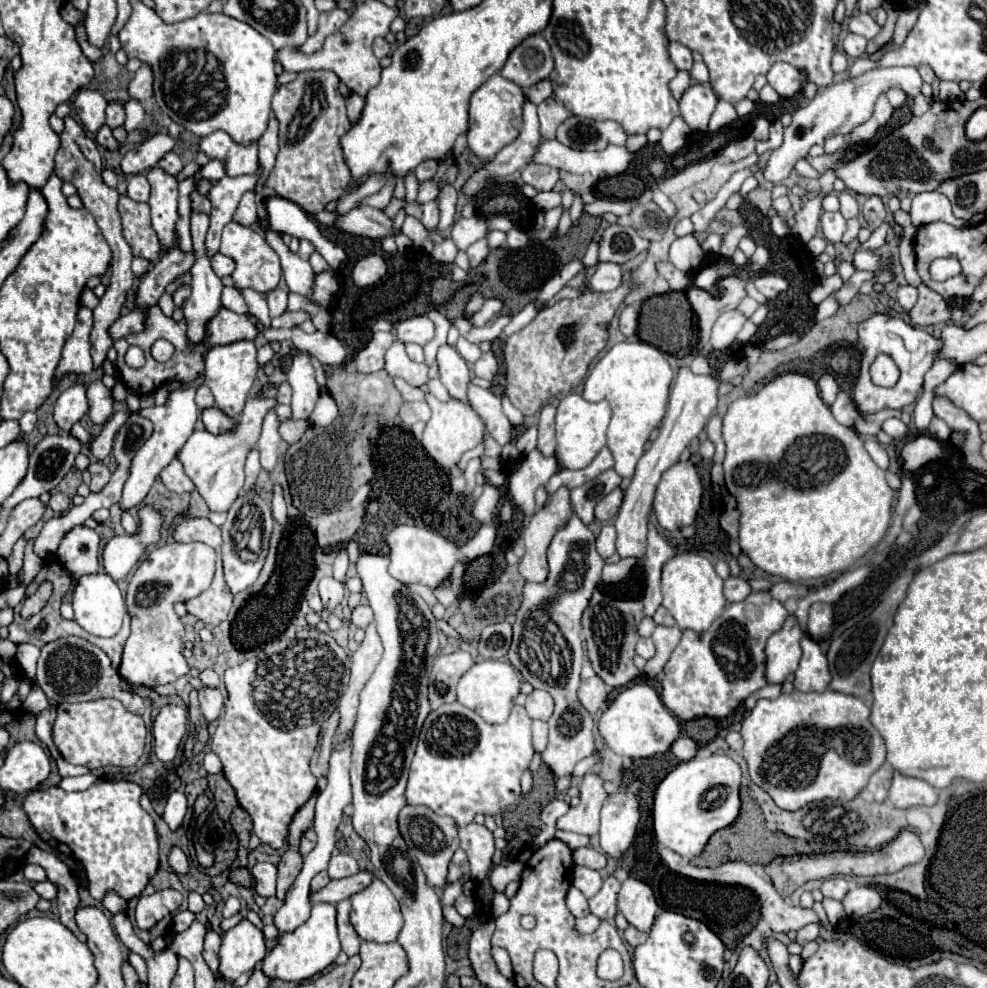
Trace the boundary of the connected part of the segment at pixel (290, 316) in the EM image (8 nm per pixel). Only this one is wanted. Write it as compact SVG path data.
M286 311L284 315L274 317L270 325L272 325L274 329L278 329L278 327L292 327L292 325L300 325L300 323L302 323L302 321L306 321L306 319L310 319L310 317L306 317L306 315L304 315L304 313L300 313L300 311L296 311L296 313Z

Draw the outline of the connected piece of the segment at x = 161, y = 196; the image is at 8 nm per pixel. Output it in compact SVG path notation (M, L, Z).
M154 167L146 175L152 185L150 209L152 209L152 229L160 239L160 247L164 251L176 247L176 221L178 215L178 181L168 177L162 169Z

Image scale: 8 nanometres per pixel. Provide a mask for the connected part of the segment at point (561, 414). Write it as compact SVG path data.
M570 393L562 397L556 413L556 437L558 437L558 447L556 447L556 459L558 465L564 469L582 469L592 463L592 459L598 455L598 451L606 445L606 429L610 423L612 411L606 401L600 403L590 403L584 397Z

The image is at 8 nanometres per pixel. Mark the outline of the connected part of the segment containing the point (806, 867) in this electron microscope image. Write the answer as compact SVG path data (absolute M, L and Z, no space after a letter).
M902 831L892 843L884 845L878 851L864 851L864 853L836 851L836 853L822 853L822 855L808 855L808 857L776 857L764 869L770 875L778 893L782 897L788 897L810 879L828 879L832 875L890 875L912 863L920 863L922 859L924 859L924 845L920 837L914 831Z

